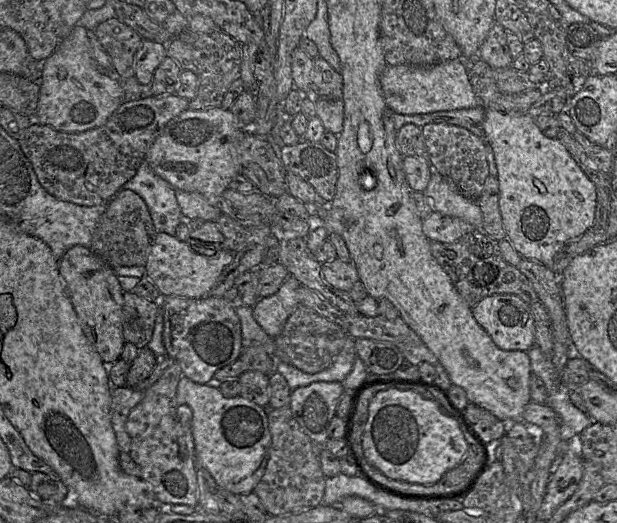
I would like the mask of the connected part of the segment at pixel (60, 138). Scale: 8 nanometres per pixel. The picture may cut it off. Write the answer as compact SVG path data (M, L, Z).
M177 95L144 96L124 102L100 127L67 133L34 121L18 139L19 146L31 163L40 185L59 200L82 206L107 204L137 172L145 155L166 124L189 108L189 101Z

